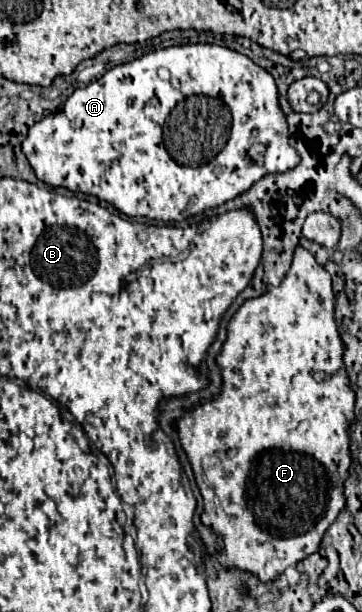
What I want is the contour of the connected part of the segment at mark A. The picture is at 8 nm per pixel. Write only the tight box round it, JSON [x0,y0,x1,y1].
[23,43,301,221]

